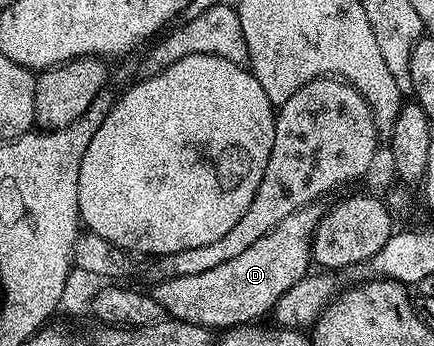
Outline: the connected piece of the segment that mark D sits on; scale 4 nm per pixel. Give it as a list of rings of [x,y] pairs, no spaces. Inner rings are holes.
[[[314,202],[295,210],[295,214],[287,214],[287,218],[283,218],[283,222],[275,226],[275,230],[263,234],[263,238],[259,238],[259,242],[252,244],[248,250],[243,250],[243,254],[223,262],[220,266],[214,266],[204,274],[187,274],[187,278],[160,281],[154,287],[157,289],[152,289],[151,292],[155,302],[163,306],[166,317],[191,322],[195,326],[203,326],[210,330],[249,326],[260,321],[257,320],[260,316],[268,317],[279,298],[283,298],[283,294],[287,294],[287,290],[291,290],[291,286],[299,283],[304,276],[310,275],[313,232],[327,211],[326,205],[323,205],[324,203]]]

